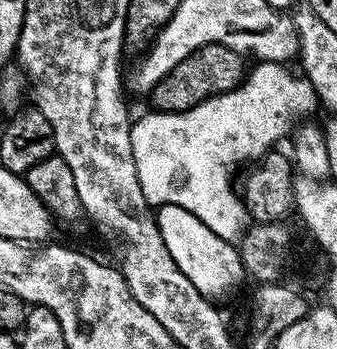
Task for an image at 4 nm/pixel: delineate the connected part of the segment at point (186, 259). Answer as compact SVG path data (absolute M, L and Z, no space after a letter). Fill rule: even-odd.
M174 204L160 205L156 209L155 219L168 253L199 294L217 302L220 301L219 298L231 295L243 280L246 280L247 273L240 249L232 241L215 234L185 207Z

